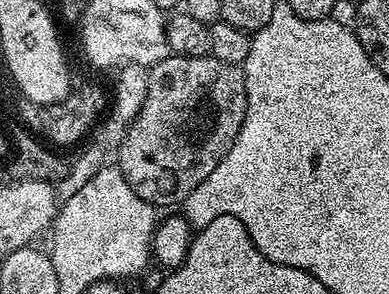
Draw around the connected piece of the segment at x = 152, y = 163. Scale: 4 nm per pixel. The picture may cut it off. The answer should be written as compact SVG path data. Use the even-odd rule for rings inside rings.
M169 54L162 62L151 65L148 76L152 80L151 88L149 88L148 104L145 104L140 120L136 122L135 128L132 128L127 144L124 144L123 163L119 170L134 190L134 194L138 194L138 198L142 198L146 203L163 210L163 208L170 207L171 204L183 205L184 199L201 184L202 177L209 175L210 170L214 170L214 166L218 166L218 162L222 162L222 158L228 153L230 146L234 146L234 138L238 138L238 130L242 130L242 122L246 118L246 82L244 81L243 71L237 65L218 62L218 58L214 58L210 54L207 56Z

